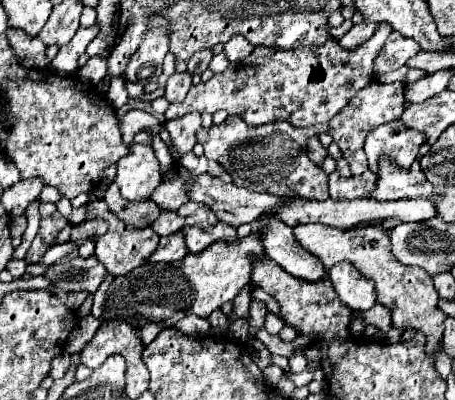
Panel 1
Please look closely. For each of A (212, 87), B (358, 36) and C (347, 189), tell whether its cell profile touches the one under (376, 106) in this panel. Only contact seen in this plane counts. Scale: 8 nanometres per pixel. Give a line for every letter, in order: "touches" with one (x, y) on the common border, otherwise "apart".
A: touches (348, 102)
B: apart
C: touches (361, 173)

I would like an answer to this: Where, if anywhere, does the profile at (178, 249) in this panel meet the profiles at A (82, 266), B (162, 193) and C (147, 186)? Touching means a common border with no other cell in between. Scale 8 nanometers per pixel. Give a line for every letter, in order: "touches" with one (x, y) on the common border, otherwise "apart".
A: apart
B: apart
C: apart

